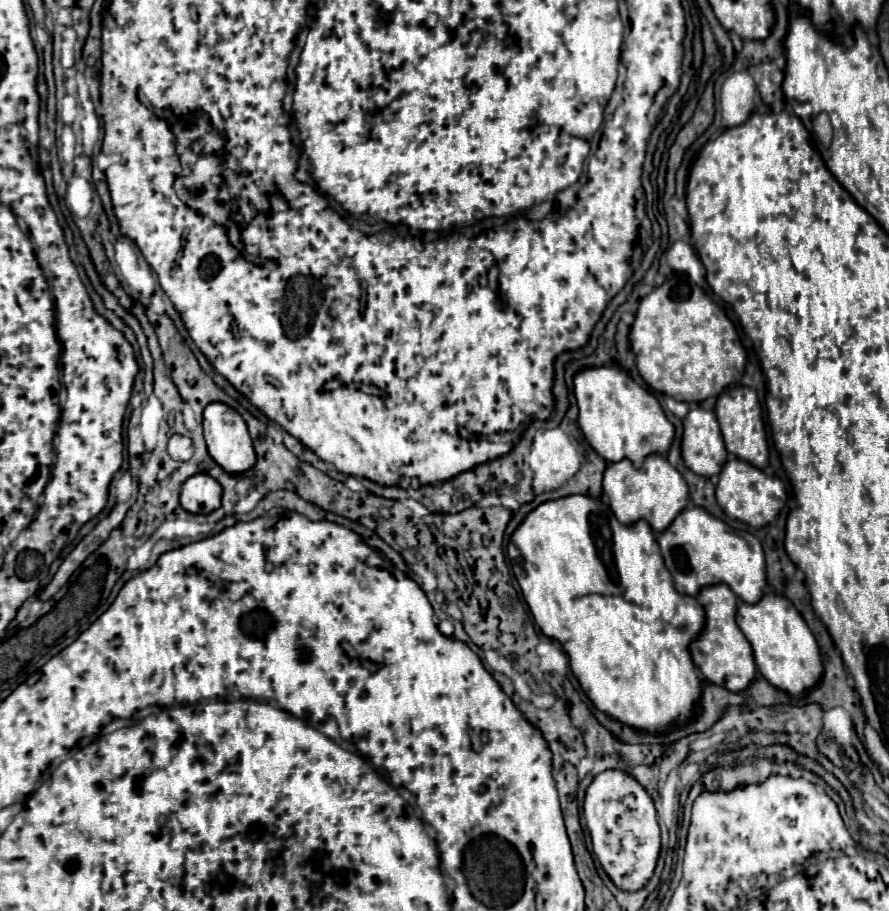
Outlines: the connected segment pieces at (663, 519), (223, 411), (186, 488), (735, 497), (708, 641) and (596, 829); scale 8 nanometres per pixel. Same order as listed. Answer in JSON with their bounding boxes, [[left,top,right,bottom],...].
[[603,454,689,532],[203,402,255,472],[181,474,221,514],[717,458,787,528],[691,584,755,692],[583,770,661,890]]

